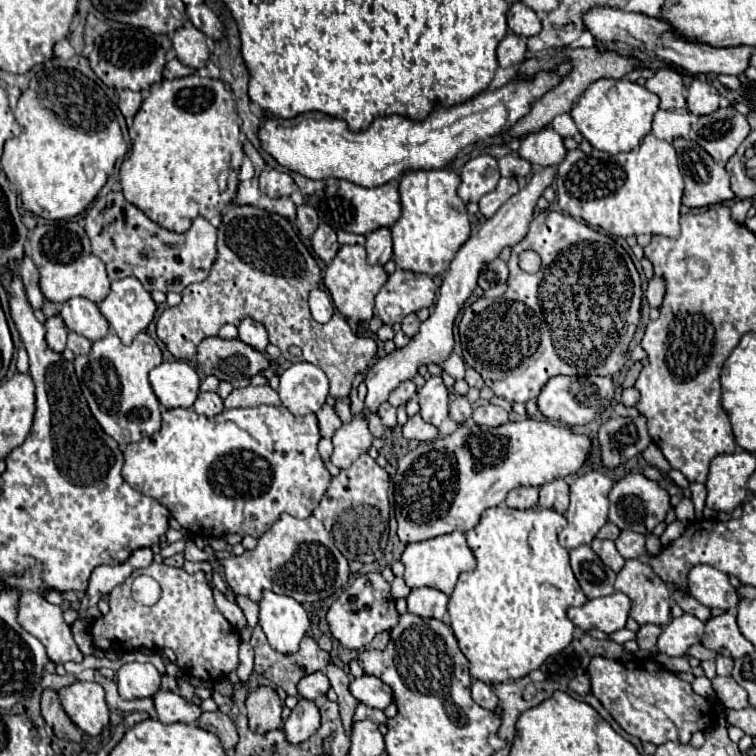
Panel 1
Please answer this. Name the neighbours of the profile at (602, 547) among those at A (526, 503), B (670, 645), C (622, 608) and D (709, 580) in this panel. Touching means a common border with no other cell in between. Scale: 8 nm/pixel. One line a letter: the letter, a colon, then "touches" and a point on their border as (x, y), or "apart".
A: apart
B: apart
C: apart
D: apart

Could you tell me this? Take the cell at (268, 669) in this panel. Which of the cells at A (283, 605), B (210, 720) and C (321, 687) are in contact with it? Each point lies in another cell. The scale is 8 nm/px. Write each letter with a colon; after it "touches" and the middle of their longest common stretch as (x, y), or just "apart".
A: touches (276, 649)
B: apart
C: touches (303, 677)

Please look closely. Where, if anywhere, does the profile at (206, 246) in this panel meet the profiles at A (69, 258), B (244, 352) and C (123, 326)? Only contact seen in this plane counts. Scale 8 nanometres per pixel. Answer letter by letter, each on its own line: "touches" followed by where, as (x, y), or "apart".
A: touches (94, 254)
B: apart
C: touches (136, 279)

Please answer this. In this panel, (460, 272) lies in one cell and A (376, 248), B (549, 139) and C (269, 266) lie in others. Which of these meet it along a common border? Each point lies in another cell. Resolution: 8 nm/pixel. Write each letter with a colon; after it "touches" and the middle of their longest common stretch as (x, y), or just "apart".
A: apart
B: touches (546, 167)
C: touches (369, 365)

